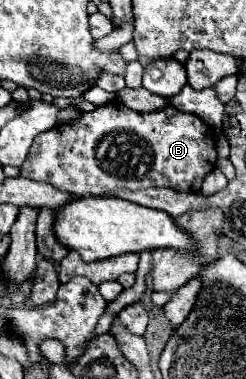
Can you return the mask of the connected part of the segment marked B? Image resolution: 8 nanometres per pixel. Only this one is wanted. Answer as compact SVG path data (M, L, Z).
M113 101L97 107L91 113L83 113L77 121L69 121L49 129L35 137L27 161L21 165L21 175L33 181L51 183L67 193L91 195L105 193L107 189L127 187L127 189L149 189L149 187L171 187L175 191L197 193L203 177L211 173L217 163L215 135L211 127L199 117L177 111L175 107L165 107L153 113L137 113L127 109L121 101Z

